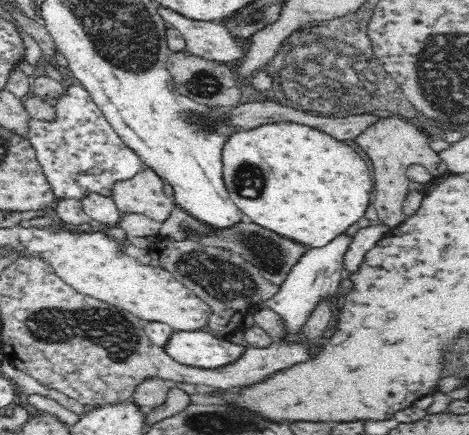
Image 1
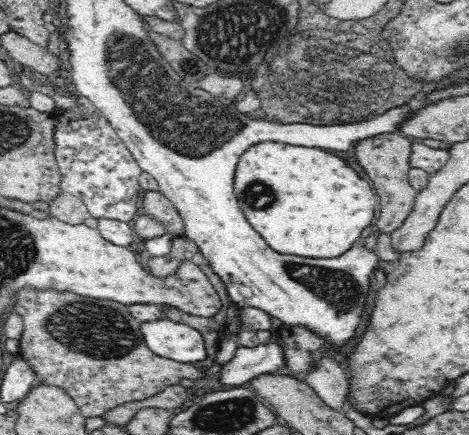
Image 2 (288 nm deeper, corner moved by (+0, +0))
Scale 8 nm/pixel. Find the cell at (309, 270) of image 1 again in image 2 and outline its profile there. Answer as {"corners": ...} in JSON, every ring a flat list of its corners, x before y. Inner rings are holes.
{"corners":[[272,332,268,344,258,344,254,348,238,346,236,356,222,368,222,384,242,386,258,376,274,376,274,372,288,368,288,346,282,344,280,332]]}

